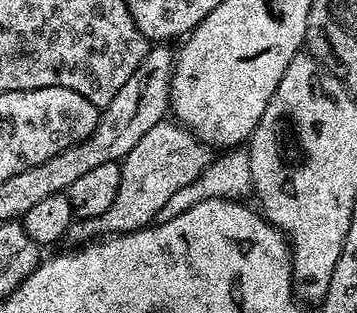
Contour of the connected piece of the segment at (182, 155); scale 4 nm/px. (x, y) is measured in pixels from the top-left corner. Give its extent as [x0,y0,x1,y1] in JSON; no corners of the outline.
[66,119,213,243]

